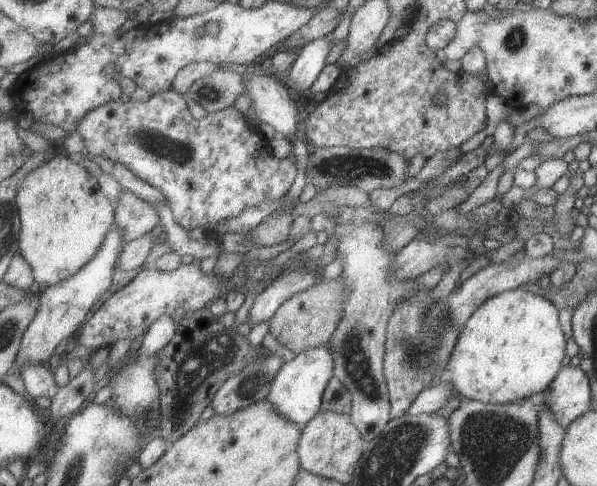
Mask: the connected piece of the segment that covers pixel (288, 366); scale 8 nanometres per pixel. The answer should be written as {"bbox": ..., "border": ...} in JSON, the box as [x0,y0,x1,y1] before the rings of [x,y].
{"bbox":[264,344,333,428],"border":[[[326,344],[297,353],[294,358],[283,362],[277,369],[264,400],[270,403],[281,418],[298,424],[301,428],[320,410],[321,397],[329,377],[332,376],[332,368],[333,359]]]}

